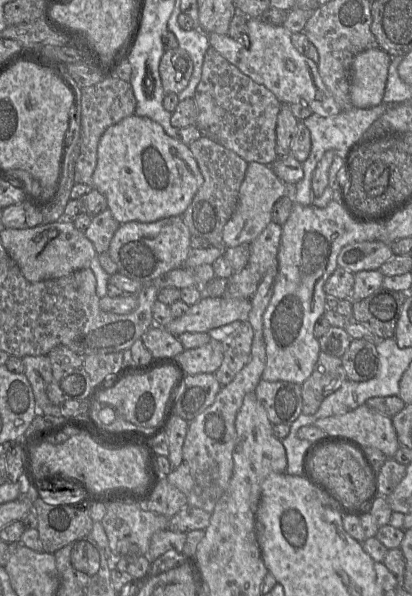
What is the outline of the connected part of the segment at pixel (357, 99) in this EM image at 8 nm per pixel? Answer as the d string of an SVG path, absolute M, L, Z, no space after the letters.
M380 47L358 53L350 66L350 99L354 107L365 109L383 103L391 56Z

